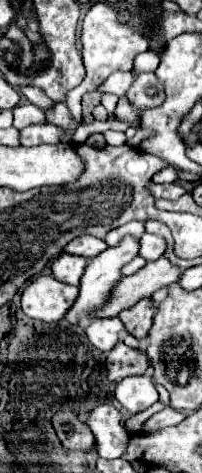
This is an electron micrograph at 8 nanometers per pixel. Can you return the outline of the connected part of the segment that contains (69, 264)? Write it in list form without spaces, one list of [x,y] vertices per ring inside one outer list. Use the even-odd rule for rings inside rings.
[[[62,253],[54,263],[52,263],[52,275],[62,281],[62,283],[70,283],[70,285],[78,285],[82,273],[84,273],[84,267],[86,267],[86,261],[84,257],[80,255],[68,255],[68,253]]]

